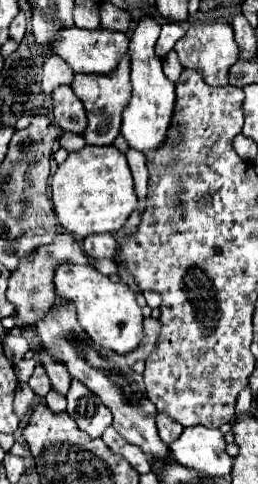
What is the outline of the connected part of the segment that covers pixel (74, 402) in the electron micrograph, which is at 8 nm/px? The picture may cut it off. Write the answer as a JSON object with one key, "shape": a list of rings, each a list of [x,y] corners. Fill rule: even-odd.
{"shape":[[[75,379],[71,381],[71,389],[67,393],[67,413],[77,421],[79,429],[91,437],[101,437],[111,425],[111,411],[99,403],[95,393]]]}

